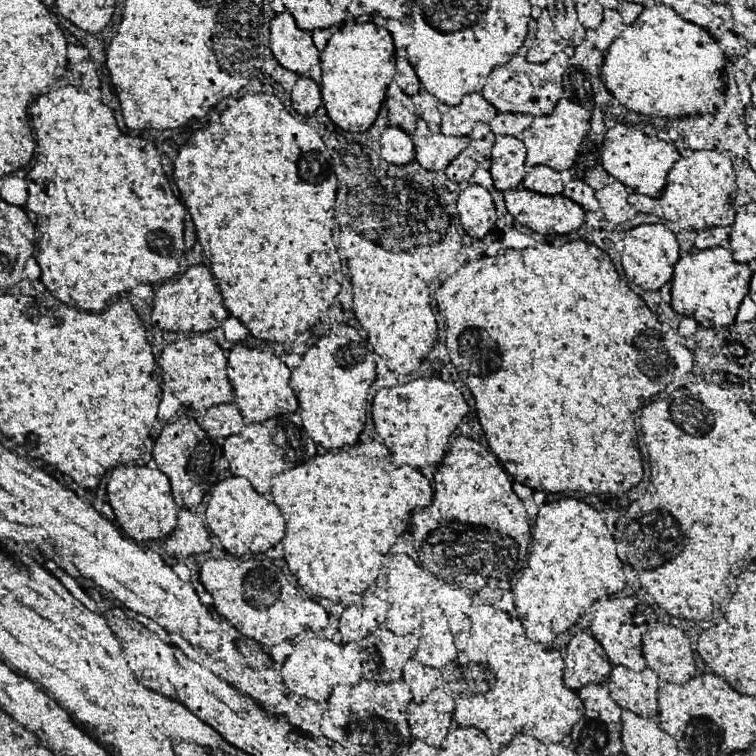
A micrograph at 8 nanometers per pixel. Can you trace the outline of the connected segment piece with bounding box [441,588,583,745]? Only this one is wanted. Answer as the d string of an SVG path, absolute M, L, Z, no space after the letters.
M513 588L492 591L492 607L475 609L471 629L455 635L459 657L441 669L443 687L457 701L457 723L481 729L495 745L507 743L517 731L525 731L541 743L559 743L581 719L583 703L575 691L565 687L560 651L555 653L546 643L533 643L525 637L515 617L514 599Z

